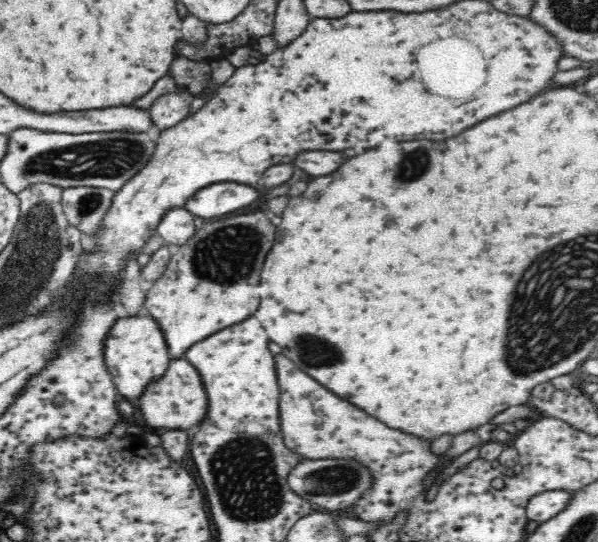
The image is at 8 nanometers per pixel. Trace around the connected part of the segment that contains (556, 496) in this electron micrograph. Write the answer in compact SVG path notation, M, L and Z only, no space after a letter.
M567 490L539 493L527 505L527 518L529 521L542 522L553 519L573 501L575 495L577 495L577 492L567 492Z

